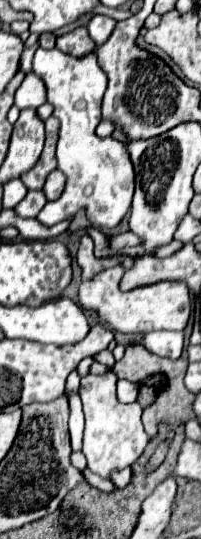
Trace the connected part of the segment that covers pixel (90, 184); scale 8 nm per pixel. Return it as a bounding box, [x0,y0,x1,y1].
[33,48,135,228]

